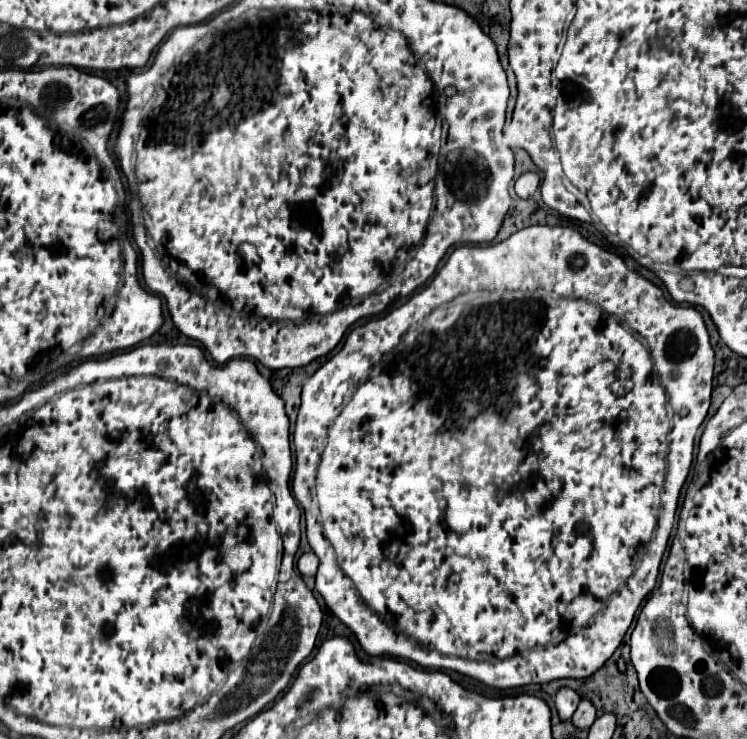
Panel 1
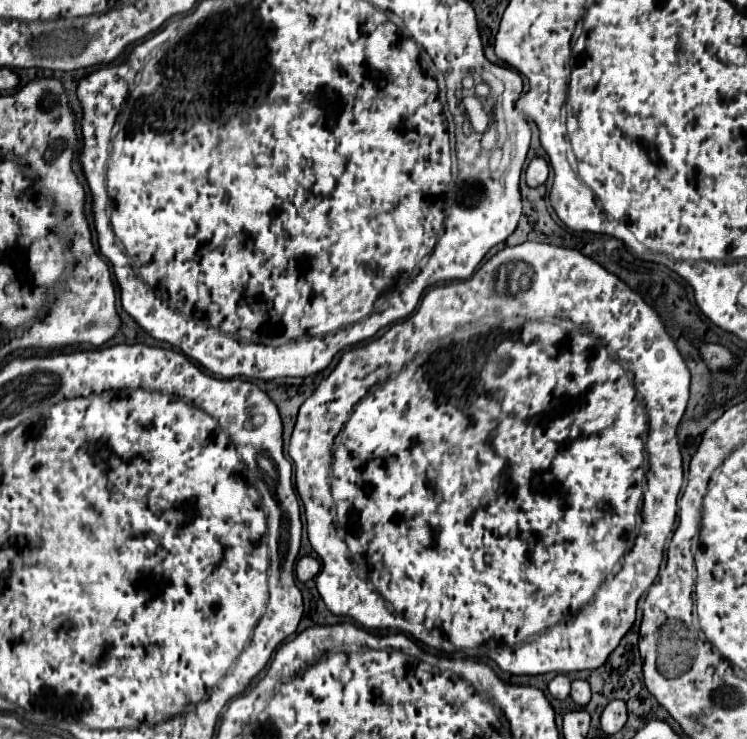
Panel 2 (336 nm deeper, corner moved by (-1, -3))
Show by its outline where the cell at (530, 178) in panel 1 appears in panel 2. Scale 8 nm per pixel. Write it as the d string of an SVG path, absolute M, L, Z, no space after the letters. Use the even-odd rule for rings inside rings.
M534 157L528 163L528 169L526 169L526 183L528 183L528 187L542 185L548 179L548 173L550 173L548 163L542 157Z

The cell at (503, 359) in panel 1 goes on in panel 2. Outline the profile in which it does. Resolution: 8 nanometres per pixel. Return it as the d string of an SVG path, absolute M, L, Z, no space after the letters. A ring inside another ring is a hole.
M532 241L516 245L516 247L506 247L506 249L498 251L494 257L490 257L470 279L454 281L450 285L438 285L438 287L430 289L424 295L418 309L408 319L392 325L380 339L348 349L342 355L336 369L316 387L312 397L308 397L304 401L304 405L300 407L298 419L296 419L296 427L294 427L294 433L292 433L292 439L290 439L290 447L288 447L288 455L294 463L294 471L302 471L302 475L296 475L296 487L306 487L308 479L314 479L314 475L306 475L306 471L310 471L310 467L318 467L318 485L306 487L306 491L302 491L302 495L310 497L308 503L316 501L318 517L332 517L332 513L328 511L328 503L334 503L334 507L336 507L334 517L332 517L334 519L332 529L318 529L318 519L306 519L310 545L322 561L322 569L316 577L316 587L318 587L326 607L334 615L338 613L338 615L352 617L364 629L408 633L412 637L416 637L418 641L428 641L430 647L444 649L444 651L450 651L450 653L456 651L456 649L474 649L476 655L490 657L492 661L498 663L498 667L502 671L508 671L508 673L514 673L514 675L542 675L542 673L550 673L550 671L568 673L568 671L582 671L582 669L600 667L608 659L608 655L618 647L620 639L634 625L638 599L657 580L660 563L662 563L662 557L664 557L664 547L666 547L666 541L670 539L672 529L674 529L676 511L678 511L676 501L678 501L678 493L680 493L680 487L682 487L682 475L684 475L680 445L678 445L678 437L676 437L676 427L678 427L678 423L684 415L686 403L688 403L688 395L690 395L688 389L690 389L690 371L688 371L682 355L678 353L674 341L666 333L658 313L650 305L646 305L644 299L636 291L632 291L626 283L622 283L616 275L608 273L604 267L600 267L596 261L588 259L586 255L582 255L576 249L566 249L566 247L546 245L546 243L532 243ZM512 295L514 297L518 295L518 299L514 299L518 303L508 303ZM474 315L478 315L478 317L474 317ZM484 315L496 315L496 317L482 319ZM478 319L482 319L482 321L478 321ZM500 319L504 319L504 321L500 321ZM552 319L570 319L578 329L568 333L560 325L552 323ZM346 427L348 427L348 433L346 433ZM636 523L638 523L638 529L636 529ZM344 549L346 549L346 555L344 555Z

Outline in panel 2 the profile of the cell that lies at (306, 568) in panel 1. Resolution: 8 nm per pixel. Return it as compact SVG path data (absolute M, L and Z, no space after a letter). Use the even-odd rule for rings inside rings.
M310 555L302 557L302 559L296 563L296 577L298 577L300 581L310 581L310 579L314 579L314 577L318 575L318 571L320 571L320 563L318 563L318 559L314 559L314 557L310 557Z

